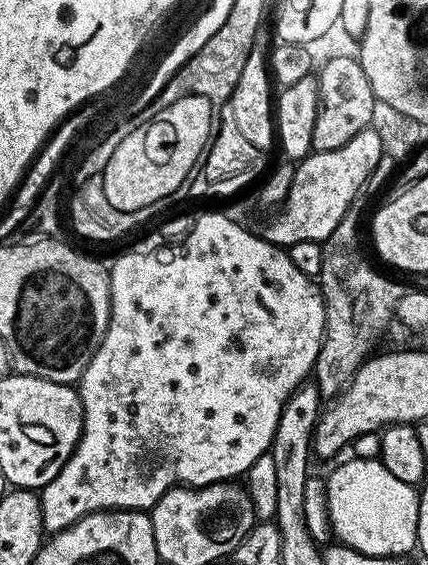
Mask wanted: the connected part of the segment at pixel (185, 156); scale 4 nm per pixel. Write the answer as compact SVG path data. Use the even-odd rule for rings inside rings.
M189 97L187 101L179 101L179 105L171 105L159 121L151 121L151 125L139 130L120 145L115 157L111 156L111 169L107 169L107 200L117 207L117 211L136 211L137 208L148 207L176 192L183 185L189 166L195 161L195 153L199 153L199 145L203 145L203 137L207 137L207 101L199 101L199 97Z

